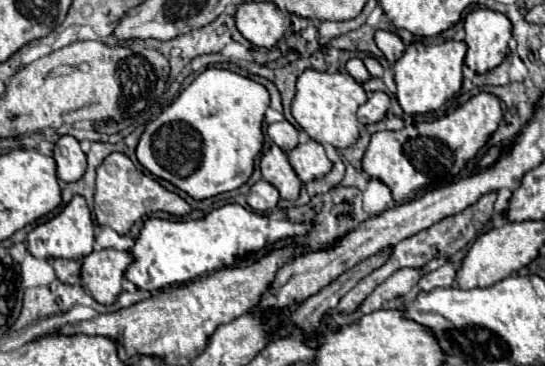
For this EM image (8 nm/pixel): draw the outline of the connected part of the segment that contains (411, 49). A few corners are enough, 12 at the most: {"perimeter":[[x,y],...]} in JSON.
{"perimeter":[[412,42],[394,62],[404,112],[438,110],[462,86],[466,44]]}

